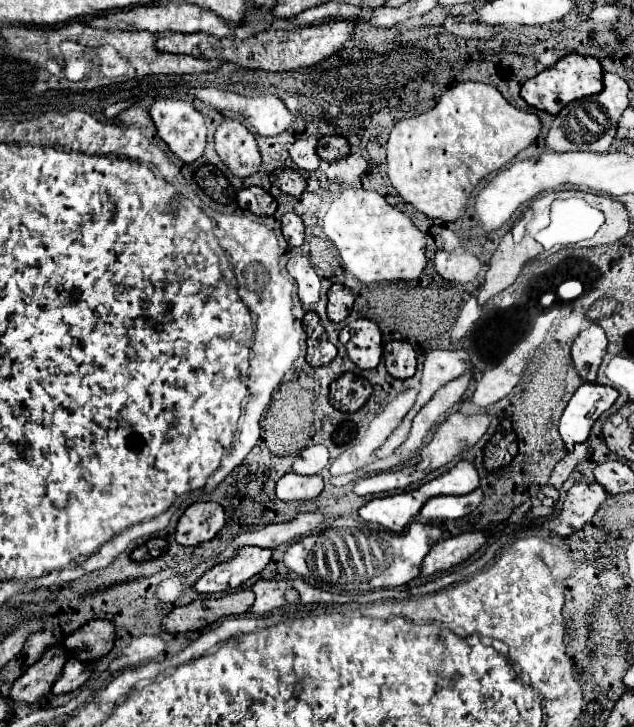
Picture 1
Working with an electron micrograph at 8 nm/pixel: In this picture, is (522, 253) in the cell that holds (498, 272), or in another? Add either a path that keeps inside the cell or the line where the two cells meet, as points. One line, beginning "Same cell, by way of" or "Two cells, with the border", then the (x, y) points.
Same cell, by way of (508, 262)

